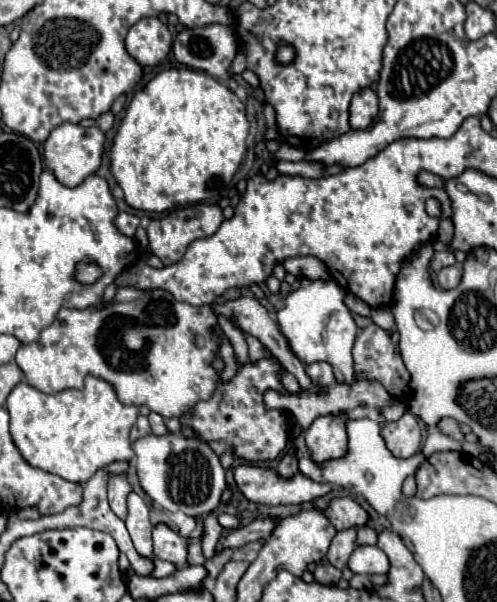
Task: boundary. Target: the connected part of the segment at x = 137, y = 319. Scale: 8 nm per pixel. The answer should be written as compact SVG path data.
M118 287L116 297L110 303L68 309L62 307L52 325L42 329L40 339L30 345L22 345L16 353L16 363L26 375L26 383L44 391L58 393L64 389L82 389L86 375L96 375L108 381L118 399L126 405L146 405L150 411L160 413L164 419L180 417L192 409L198 401L212 397L216 389L218 373L212 369L212 361L218 355L218 339L214 335L216 315L212 307L194 307L172 299L168 291Z

